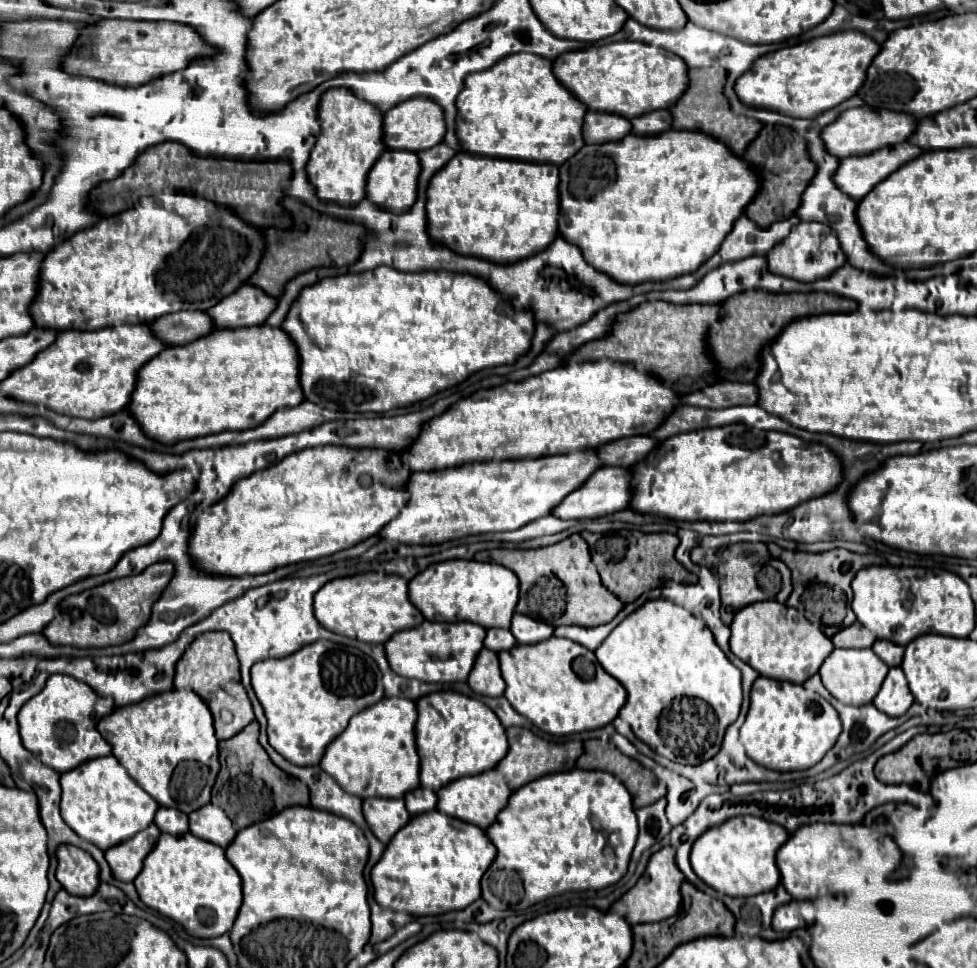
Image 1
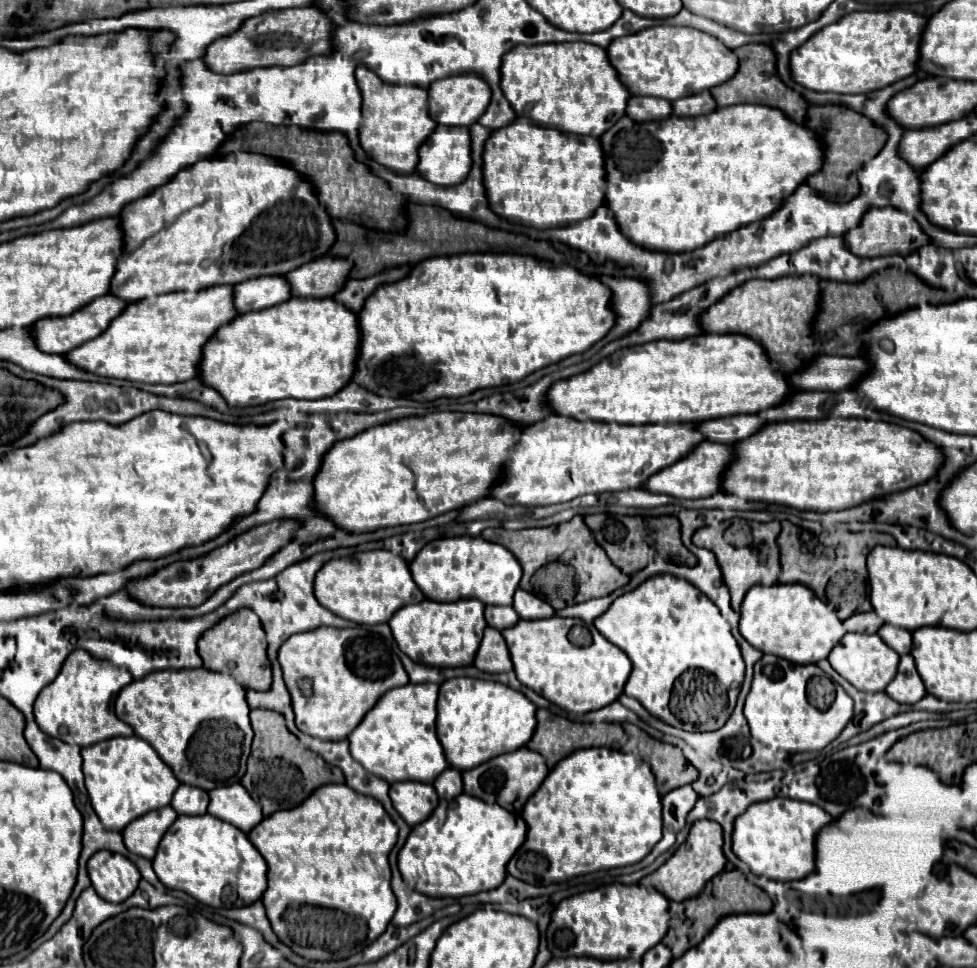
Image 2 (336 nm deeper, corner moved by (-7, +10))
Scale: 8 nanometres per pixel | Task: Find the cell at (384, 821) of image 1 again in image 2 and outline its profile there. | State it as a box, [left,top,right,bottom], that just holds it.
[390,782,438,826]

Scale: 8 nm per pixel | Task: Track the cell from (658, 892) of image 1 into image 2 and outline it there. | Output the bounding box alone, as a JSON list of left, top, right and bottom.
[644,820,728,902]

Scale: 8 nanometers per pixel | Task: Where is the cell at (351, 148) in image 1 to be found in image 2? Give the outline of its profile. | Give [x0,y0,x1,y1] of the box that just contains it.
[356,66,438,174]

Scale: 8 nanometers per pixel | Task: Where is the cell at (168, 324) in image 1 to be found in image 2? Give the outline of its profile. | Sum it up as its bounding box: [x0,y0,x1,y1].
[234,276,290,314]

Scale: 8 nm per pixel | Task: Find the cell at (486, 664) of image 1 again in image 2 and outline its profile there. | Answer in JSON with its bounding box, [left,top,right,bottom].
[474,626,512,674]

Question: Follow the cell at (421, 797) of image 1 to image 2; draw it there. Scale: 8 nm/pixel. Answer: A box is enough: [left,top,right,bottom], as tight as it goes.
[436,768,462,800]

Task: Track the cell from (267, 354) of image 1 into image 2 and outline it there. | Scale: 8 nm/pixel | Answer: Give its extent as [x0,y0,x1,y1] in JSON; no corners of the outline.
[200,298,360,406]

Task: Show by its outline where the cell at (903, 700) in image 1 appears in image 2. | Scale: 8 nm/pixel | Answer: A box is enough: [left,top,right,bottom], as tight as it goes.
[886,654,926,704]

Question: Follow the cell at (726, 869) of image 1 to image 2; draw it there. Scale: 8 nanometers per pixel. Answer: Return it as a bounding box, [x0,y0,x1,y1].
[732,798,834,882]

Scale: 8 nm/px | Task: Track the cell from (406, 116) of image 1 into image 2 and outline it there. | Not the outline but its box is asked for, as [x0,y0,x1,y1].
[428,72,492,126]

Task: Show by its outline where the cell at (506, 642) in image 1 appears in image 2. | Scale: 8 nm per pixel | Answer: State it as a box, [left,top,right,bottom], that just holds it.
[484,606,518,630]

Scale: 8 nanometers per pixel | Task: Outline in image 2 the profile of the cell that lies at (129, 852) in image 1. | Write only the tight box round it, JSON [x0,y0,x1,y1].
[124,806,176,858]

